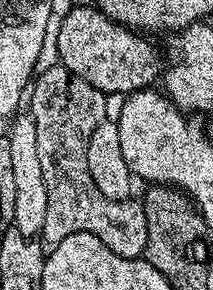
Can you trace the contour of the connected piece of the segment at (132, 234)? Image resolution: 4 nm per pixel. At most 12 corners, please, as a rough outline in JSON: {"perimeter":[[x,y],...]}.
{"perimeter":[[60,63],[27,112],[47,183],[46,246],[95,235],[140,258],[140,200],[107,199],[87,171],[106,94]]}

